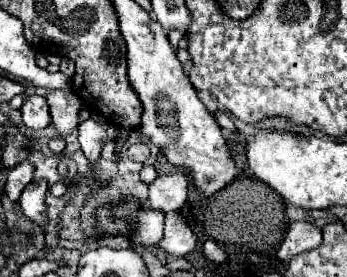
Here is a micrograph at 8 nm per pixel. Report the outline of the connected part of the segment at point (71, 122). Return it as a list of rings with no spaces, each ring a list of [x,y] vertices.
[[[53,90],[47,96],[55,132],[63,138],[77,130],[79,124],[79,96],[71,90]]]

